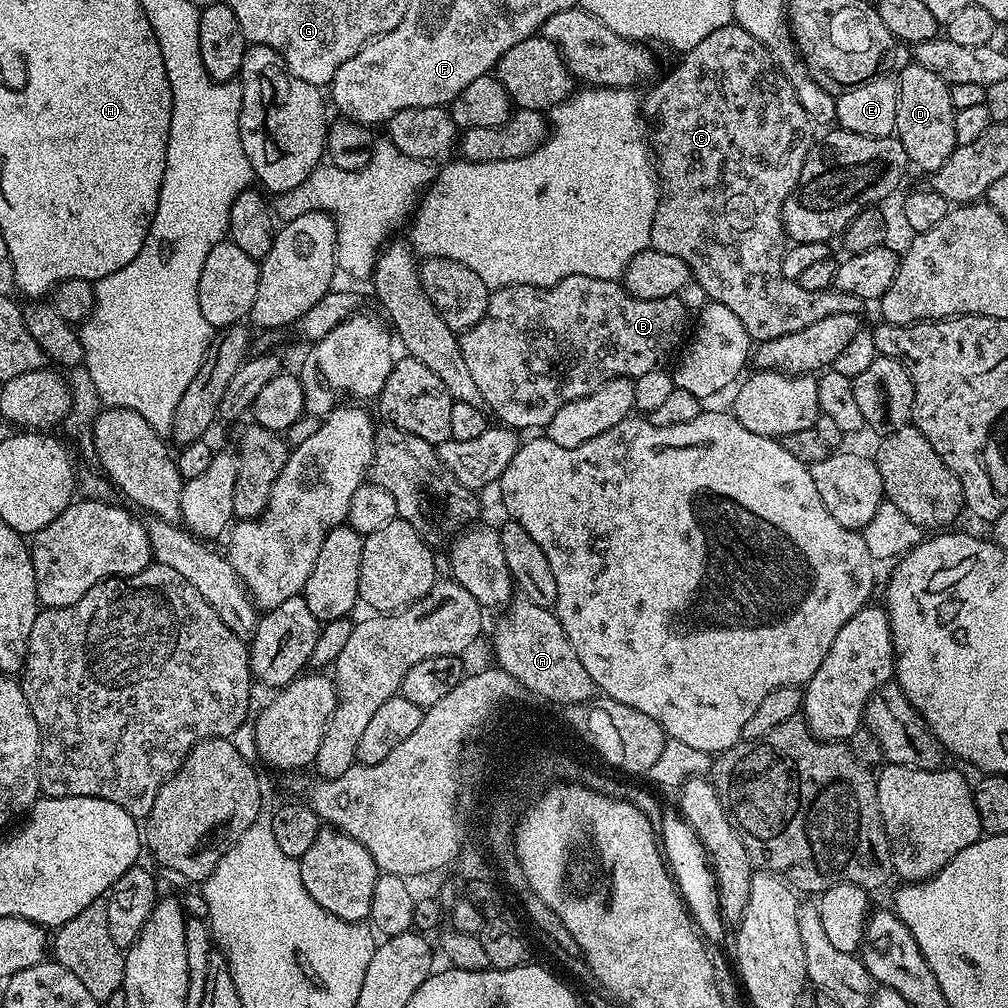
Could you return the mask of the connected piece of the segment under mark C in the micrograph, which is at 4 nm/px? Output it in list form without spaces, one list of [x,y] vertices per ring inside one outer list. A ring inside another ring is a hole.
[[[730,23],[714,30],[714,34],[706,34],[698,46],[694,46],[689,52],[683,53],[680,65],[673,72],[668,72],[652,89],[648,96],[642,100],[642,116],[650,129],[650,147],[654,153],[654,167],[656,179],[660,186],[660,201],[654,214],[654,226],[652,227],[651,247],[662,250],[666,254],[674,254],[674,258],[682,258],[686,266],[692,271],[692,280],[702,286],[705,297],[709,301],[716,301],[732,310],[742,321],[747,323],[748,332],[753,341],[769,340],[770,338],[782,338],[782,334],[794,334],[794,330],[802,327],[802,322],[826,318],[830,314],[839,312],[859,313],[862,302],[856,296],[845,292],[829,290],[827,292],[811,292],[802,290],[799,282],[788,280],[782,274],[782,258],[786,247],[786,233],[784,223],[780,220],[780,211],[784,205],[784,199],[791,194],[798,182],[798,174],[802,174],[802,166],[808,157],[808,151],[814,143],[814,125],[812,119],[802,110],[802,102],[794,94],[790,82],[781,74],[772,55],[746,30],[742,30],[736,23]]]

